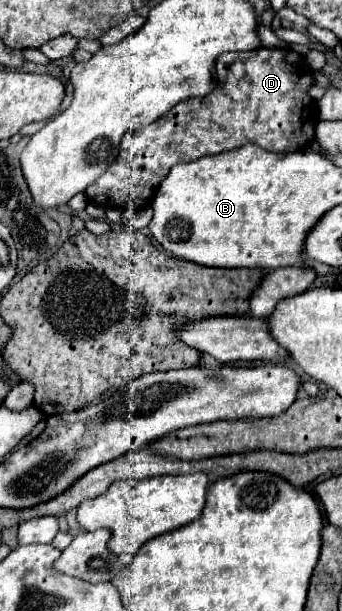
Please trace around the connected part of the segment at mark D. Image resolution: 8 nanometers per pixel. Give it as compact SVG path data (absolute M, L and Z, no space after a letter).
M291 48L221 54L215 70L217 86L207 98L187 98L153 124L125 134L119 158L107 168L107 174L85 190L89 202L101 208L143 210L151 206L157 188L175 164L193 162L249 142L279 154L307 150L315 142L317 102L309 96L315 80L303 54Z

